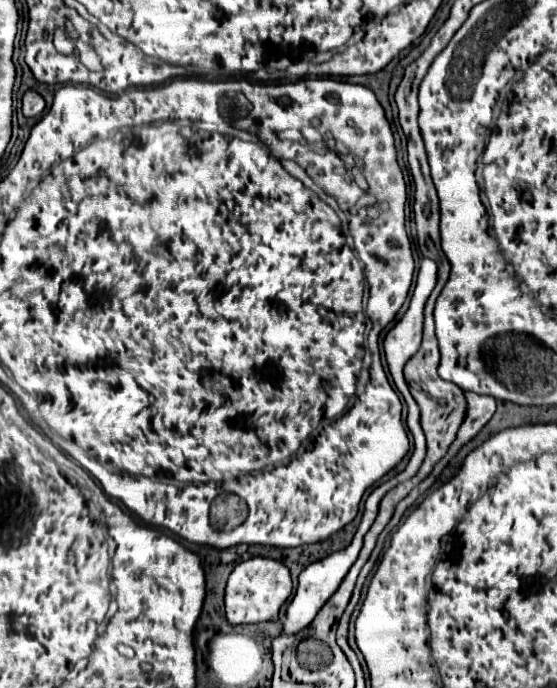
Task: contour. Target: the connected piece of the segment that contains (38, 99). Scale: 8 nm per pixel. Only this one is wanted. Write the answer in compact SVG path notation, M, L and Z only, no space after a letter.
M28 90L28 92L22 96L22 112L24 112L26 118L40 116L44 108L46 108L46 102L44 102L44 98L42 98L38 92Z

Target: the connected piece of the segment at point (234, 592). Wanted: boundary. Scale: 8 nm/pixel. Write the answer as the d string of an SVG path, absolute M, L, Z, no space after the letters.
M252 558L238 564L226 582L224 588L224 608L230 624L258 624L274 620L280 612L280 606L288 600L292 592L292 580L288 568L279 560L272 558Z

